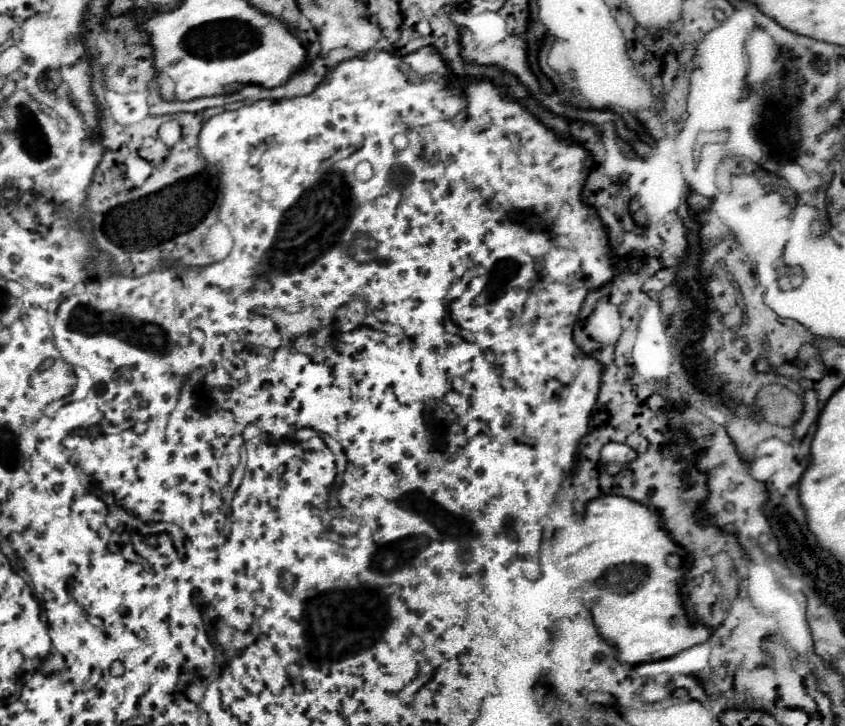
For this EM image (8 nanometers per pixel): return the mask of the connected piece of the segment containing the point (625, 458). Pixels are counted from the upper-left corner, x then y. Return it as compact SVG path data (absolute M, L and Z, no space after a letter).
M609 442L603 446L601 450L601 462L617 462L617 464L629 464L637 458L637 452L627 446L627 444L617 444L617 442Z

